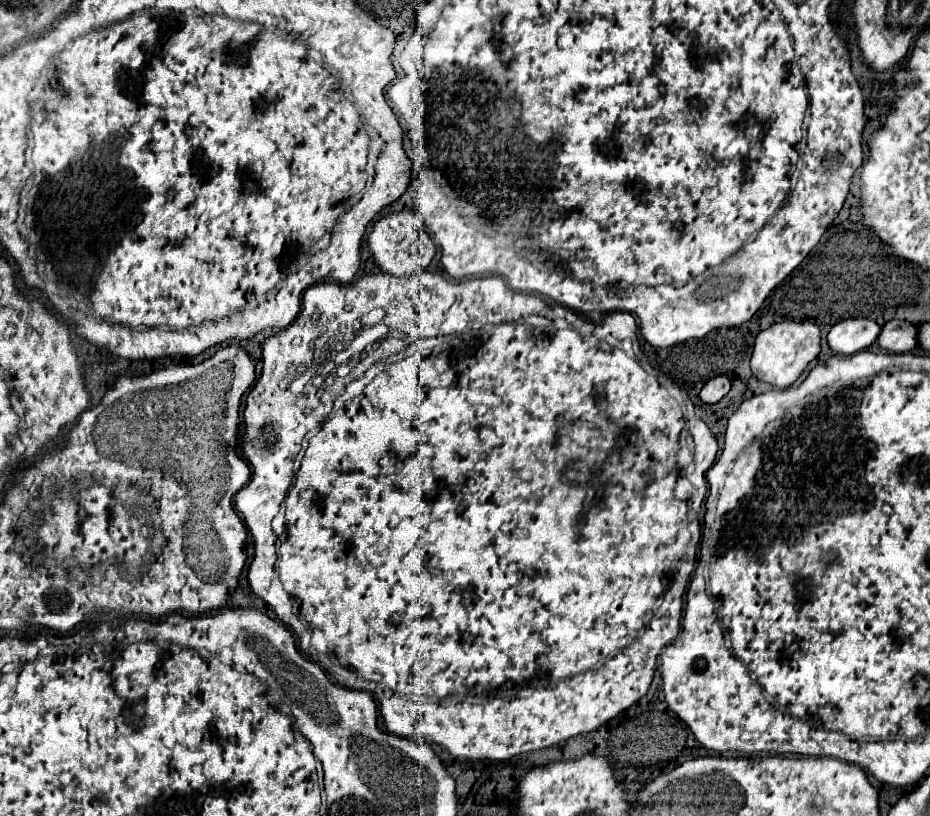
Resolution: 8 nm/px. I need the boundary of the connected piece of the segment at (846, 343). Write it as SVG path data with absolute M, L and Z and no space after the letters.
M844 319L830 329L828 345L838 353L852 355L868 349L878 339L880 329L882 327L870 319Z

